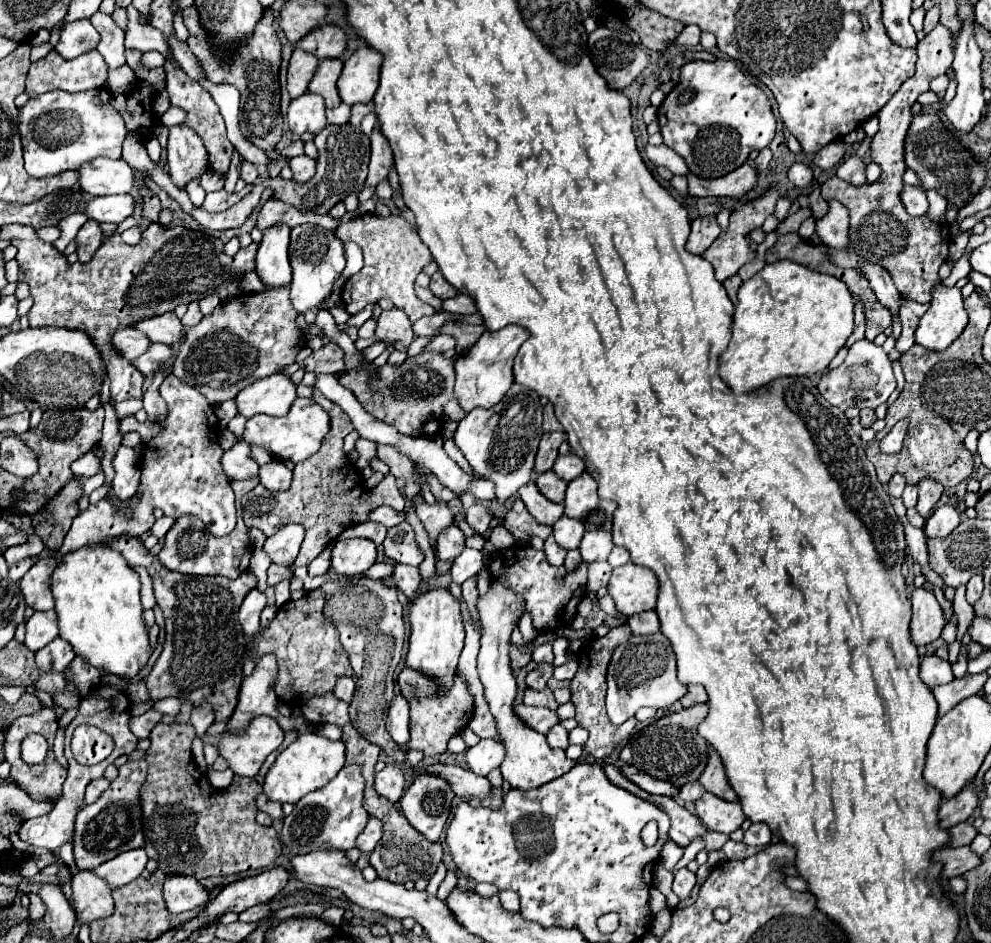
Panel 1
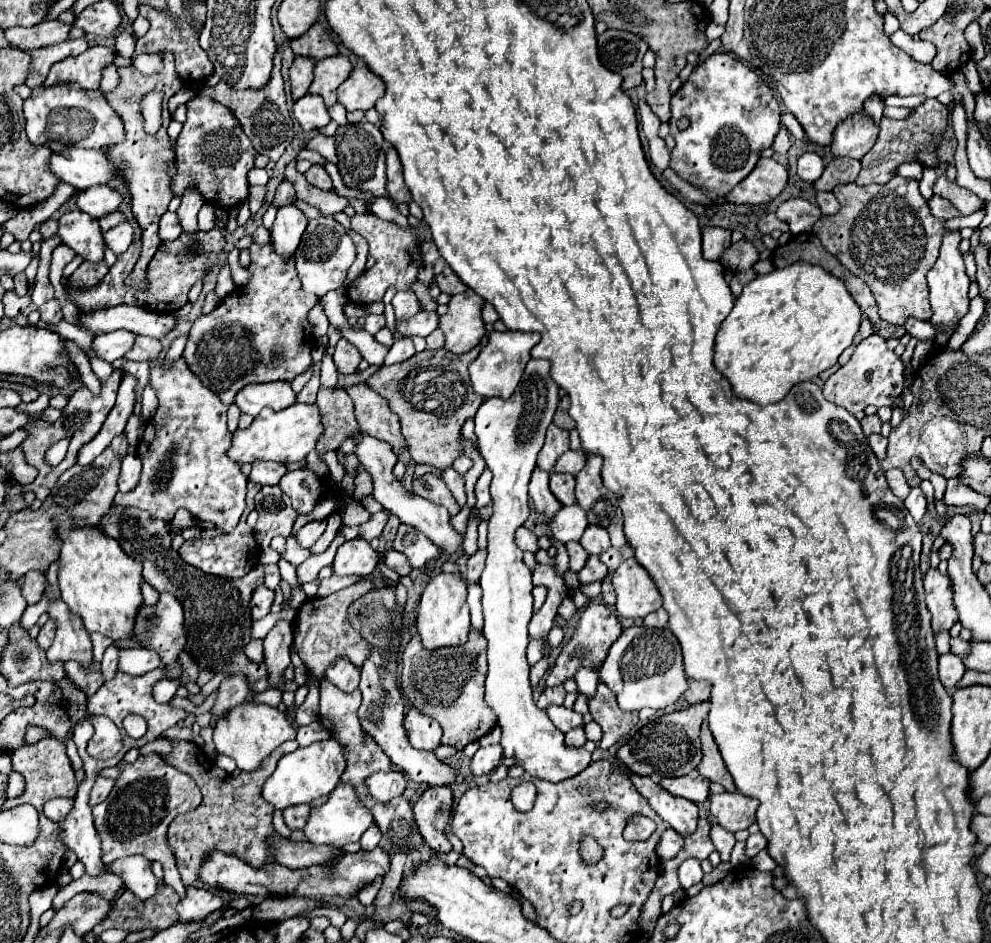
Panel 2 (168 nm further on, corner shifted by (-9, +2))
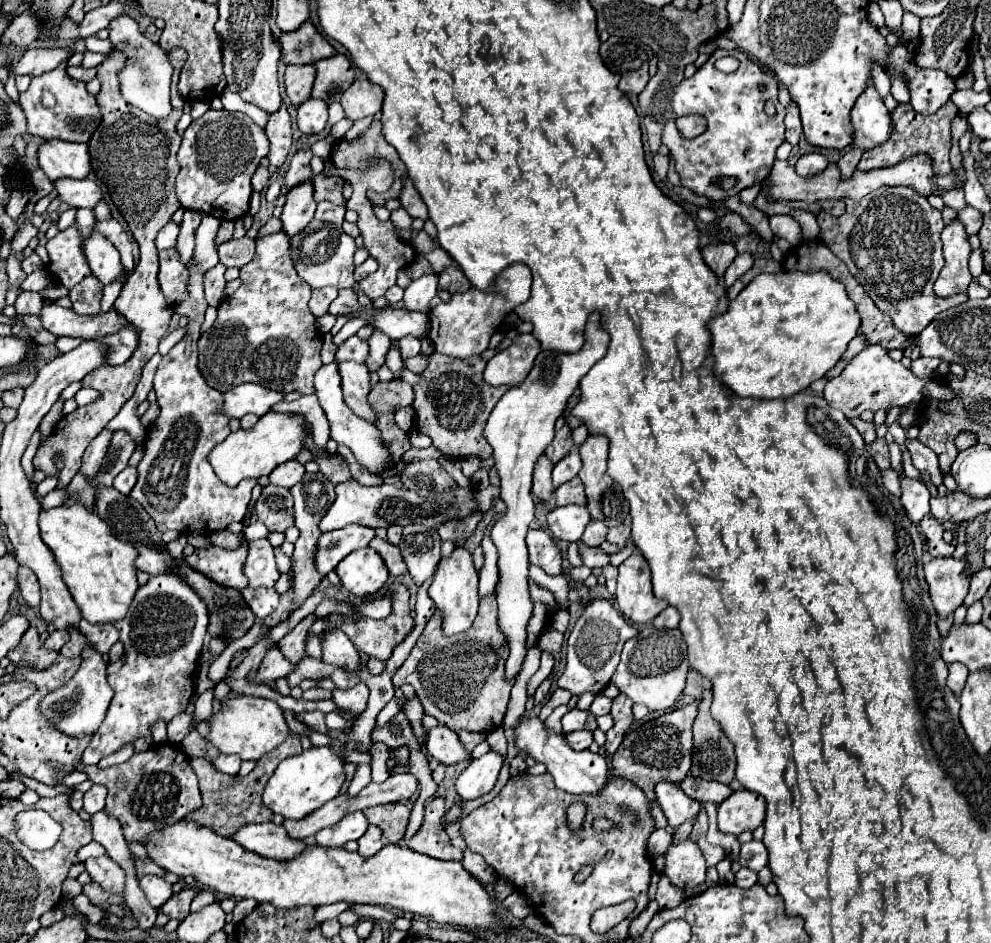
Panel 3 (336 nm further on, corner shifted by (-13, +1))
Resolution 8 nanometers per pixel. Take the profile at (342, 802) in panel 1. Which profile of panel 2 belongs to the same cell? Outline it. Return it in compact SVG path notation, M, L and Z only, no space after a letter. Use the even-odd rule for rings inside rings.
M338 784L334 788L334 792L330 794L330 800L324 806L318 806L318 808L312 810L308 824L304 828L304 834L312 844L328 844L328 846L334 846L334 848L342 848L344 844L358 842L362 832L372 822L374 822L374 818L372 818L370 810L366 810L362 806L362 802L356 798L354 788L350 784Z

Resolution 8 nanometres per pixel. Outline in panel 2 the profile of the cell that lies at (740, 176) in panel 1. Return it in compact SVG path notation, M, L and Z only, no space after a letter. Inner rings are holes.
M760 158L750 176L730 194L732 204L768 204L788 186L790 174L784 164L774 158Z

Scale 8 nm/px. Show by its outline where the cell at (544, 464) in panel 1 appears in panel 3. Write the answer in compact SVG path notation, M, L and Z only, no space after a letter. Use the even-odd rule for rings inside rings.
M560 417L558 419L558 425L556 425L556 437L554 441L548 445L546 449L546 457L552 461L552 463L558 463L562 457L566 457L570 453L570 449L574 447L572 443L572 433L570 433L570 427L566 425L566 421Z

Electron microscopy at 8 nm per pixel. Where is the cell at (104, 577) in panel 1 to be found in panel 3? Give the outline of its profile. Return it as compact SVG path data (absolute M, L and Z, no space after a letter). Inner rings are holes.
M72 505L72 507L54 507L48 511L40 511L40 533L44 543L50 547L54 553L60 569L62 569L62 579L76 601L82 617L94 625L98 623L116 623L124 619L136 591L138 591L138 581L136 581L136 565L134 561L138 559L136 549L130 543L118 541L108 525L90 509L84 505Z

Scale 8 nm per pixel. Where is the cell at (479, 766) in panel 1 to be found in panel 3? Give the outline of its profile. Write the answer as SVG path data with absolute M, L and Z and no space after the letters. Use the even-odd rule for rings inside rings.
M488 751L486 755L472 759L472 763L456 781L456 791L460 799L474 799L474 797L488 793L496 783L502 763L504 759L496 751Z

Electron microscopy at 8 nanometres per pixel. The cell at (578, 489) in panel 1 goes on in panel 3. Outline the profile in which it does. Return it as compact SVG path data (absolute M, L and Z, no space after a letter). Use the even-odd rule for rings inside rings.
M590 435L586 439L586 443L580 445L580 457L584 461L578 477L582 479L584 487L586 487L586 499L588 499L588 511L592 515L592 519L600 519L604 521L608 527L616 527L622 521L626 521L628 517L628 501L622 495L620 485L616 485L608 473L606 473L606 457L608 457L608 439L606 437L594 437Z

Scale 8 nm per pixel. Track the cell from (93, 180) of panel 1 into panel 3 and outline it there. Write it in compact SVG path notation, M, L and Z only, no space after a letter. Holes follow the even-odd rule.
M46 141L40 147L38 165L50 181L58 181L62 177L86 179L92 171L88 145L68 141Z

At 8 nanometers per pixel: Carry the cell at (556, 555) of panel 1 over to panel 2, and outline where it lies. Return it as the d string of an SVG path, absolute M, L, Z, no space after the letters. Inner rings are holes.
M568 542L566 548L568 548L568 554L570 554L570 570L576 570L576 572L582 570L590 554L584 552L584 548L578 542Z

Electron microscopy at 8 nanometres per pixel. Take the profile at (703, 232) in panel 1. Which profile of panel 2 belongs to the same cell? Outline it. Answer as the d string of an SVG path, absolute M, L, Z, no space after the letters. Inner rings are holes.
M710 228L702 230L702 252L706 260L720 260L722 252L730 248L730 230L724 228Z

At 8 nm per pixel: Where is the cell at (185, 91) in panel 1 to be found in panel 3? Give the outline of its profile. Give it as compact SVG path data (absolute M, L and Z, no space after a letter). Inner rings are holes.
M208 109L200 119L194 119L184 131L178 151L180 173L176 177L176 195L184 209L202 211L222 221L234 221L248 213L252 195L252 173L260 159L268 155L268 139L244 113L230 113L226 109Z

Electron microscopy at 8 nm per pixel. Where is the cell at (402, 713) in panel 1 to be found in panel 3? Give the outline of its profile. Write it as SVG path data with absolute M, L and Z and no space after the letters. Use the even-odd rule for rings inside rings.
M438 725L426 731L426 751L428 755L436 757L444 765L454 765L464 759L472 759L470 753L464 751L460 739L456 733L452 733L448 727Z

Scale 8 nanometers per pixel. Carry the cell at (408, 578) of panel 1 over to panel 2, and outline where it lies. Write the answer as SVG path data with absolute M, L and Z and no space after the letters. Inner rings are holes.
M386 550L386 554L384 554L384 564L386 564L388 568L396 570L400 576L408 576L410 570L412 570L412 566L408 564L408 558L406 558L404 554L396 552L396 550Z

